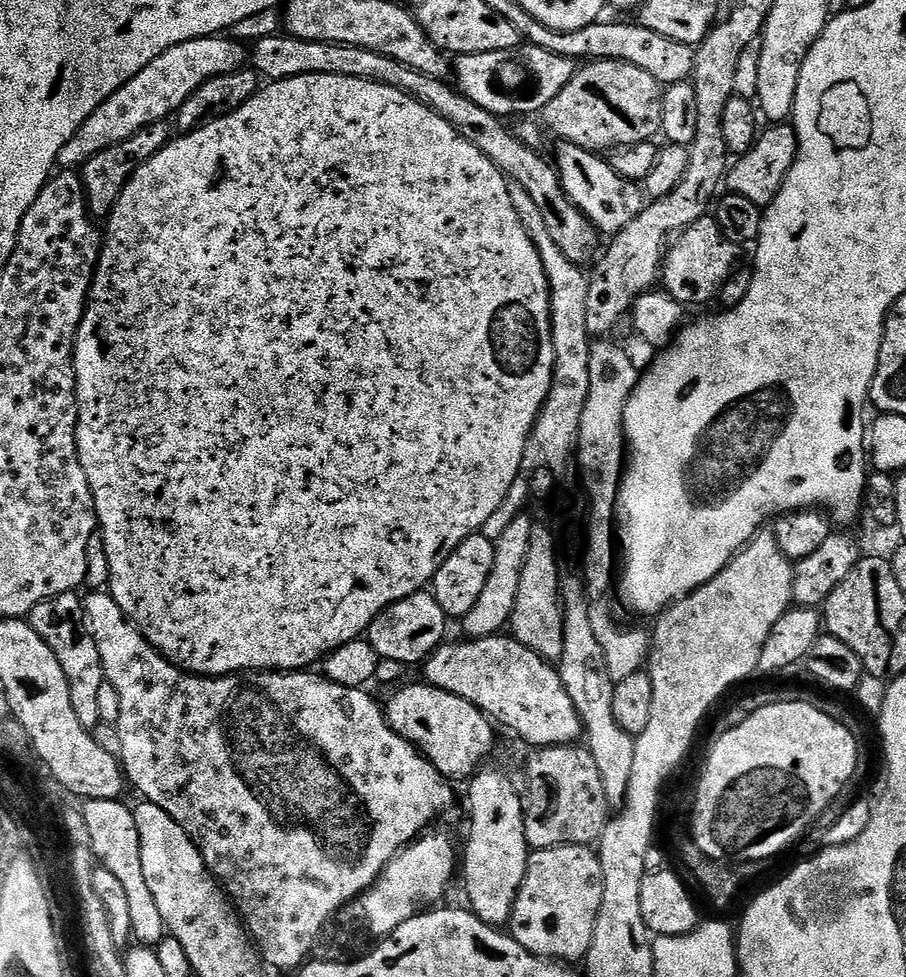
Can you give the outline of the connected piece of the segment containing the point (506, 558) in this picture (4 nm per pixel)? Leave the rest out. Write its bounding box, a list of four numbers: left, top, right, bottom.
[462,514,534,637]

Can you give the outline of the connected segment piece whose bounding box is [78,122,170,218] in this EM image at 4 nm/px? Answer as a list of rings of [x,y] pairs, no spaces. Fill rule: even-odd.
[[[167,123],[151,124],[142,130],[138,130],[126,142],[118,142],[101,153],[94,154],[79,169],[78,175],[84,183],[84,198],[88,202],[88,210],[93,217],[104,218],[115,209],[118,198],[123,196],[124,189],[129,187],[134,174],[140,171],[143,164],[149,164],[163,148],[169,147],[170,135],[168,136]]]

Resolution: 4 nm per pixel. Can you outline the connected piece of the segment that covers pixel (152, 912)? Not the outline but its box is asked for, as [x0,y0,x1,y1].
[82,800,166,946]

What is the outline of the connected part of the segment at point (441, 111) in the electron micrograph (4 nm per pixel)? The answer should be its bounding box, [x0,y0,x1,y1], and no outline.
[250,34,601,266]

